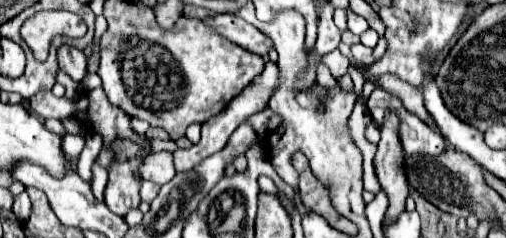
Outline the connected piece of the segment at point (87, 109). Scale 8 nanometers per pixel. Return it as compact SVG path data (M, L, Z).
M101 87L93 89L93 91L83 91L77 99L59 99L55 97L51 91L41 91L37 95L33 95L29 99L31 109L43 117L43 119L77 119L81 121L85 127L89 127L91 131L99 133L103 137L103 147L113 151L113 163L109 167L109 181L107 181L107 189L105 189L105 205L125 217L131 209L141 205L141 197L139 197L139 189L141 189L141 173L139 167L143 163L143 159L147 155L151 155L151 139L145 139L145 135L139 135L131 129L131 119L129 115L125 115L125 111L121 111L119 107L113 107L113 103L109 103L105 91Z

